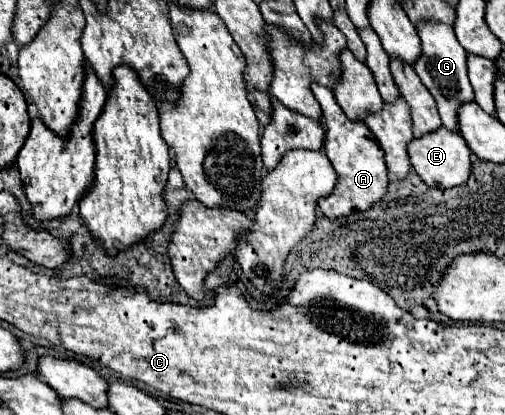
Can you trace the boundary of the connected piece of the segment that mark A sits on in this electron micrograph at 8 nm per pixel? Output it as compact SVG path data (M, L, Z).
M313 84L311 90L313 90L317 102L321 104L323 120L325 120L325 128L327 128L325 154L337 172L337 186L331 192L331 196L319 200L319 208L331 220L349 216L355 210L369 210L371 206L375 206L377 202L383 200L383 196L387 192L387 184L389 184L381 146L377 144L377 140L373 140L373 132L369 132L369 128L365 124L353 124L341 112L341 106L337 104L337 100L329 88Z

